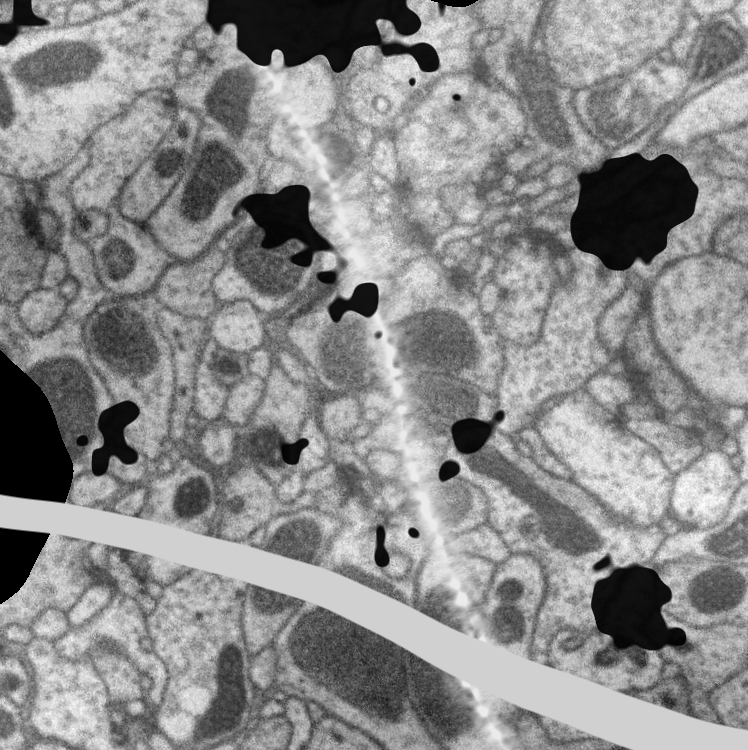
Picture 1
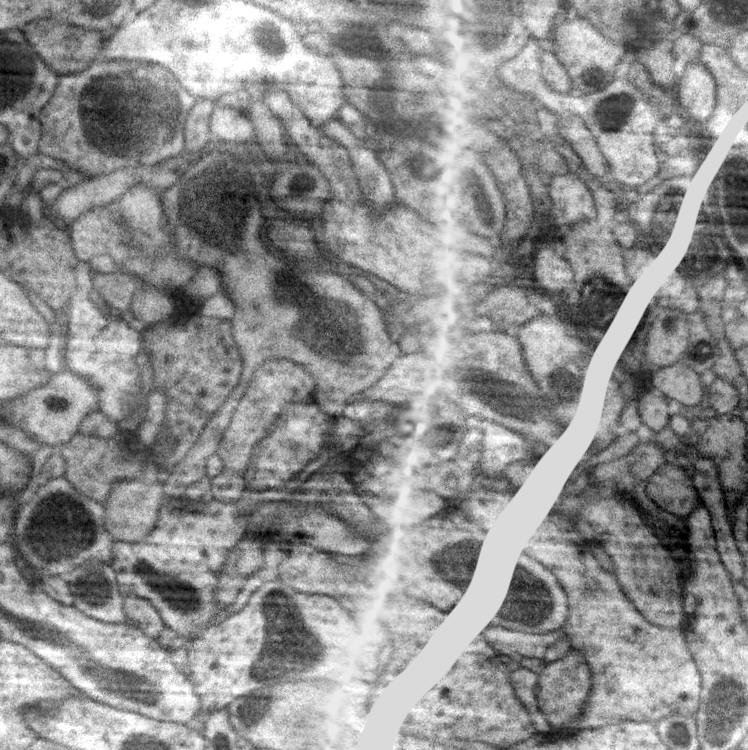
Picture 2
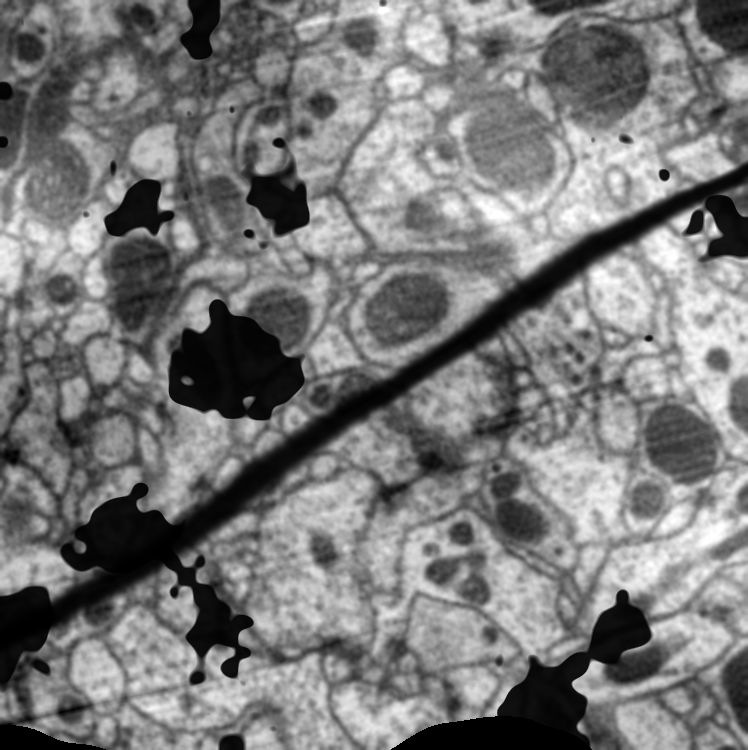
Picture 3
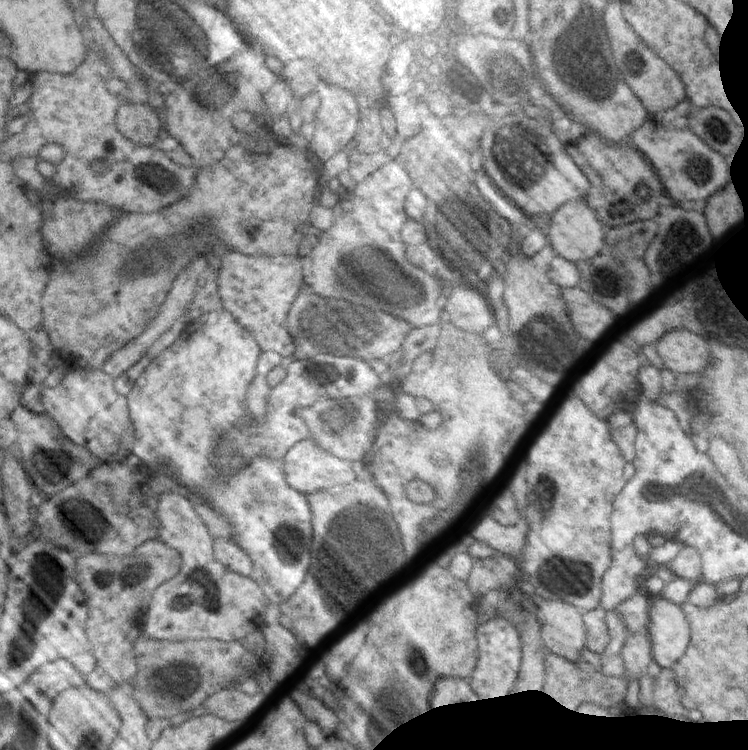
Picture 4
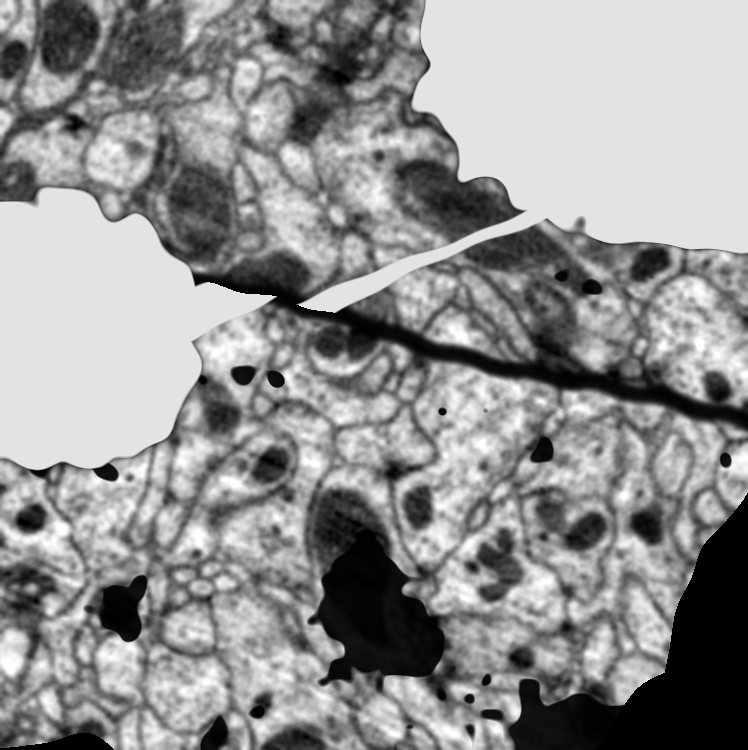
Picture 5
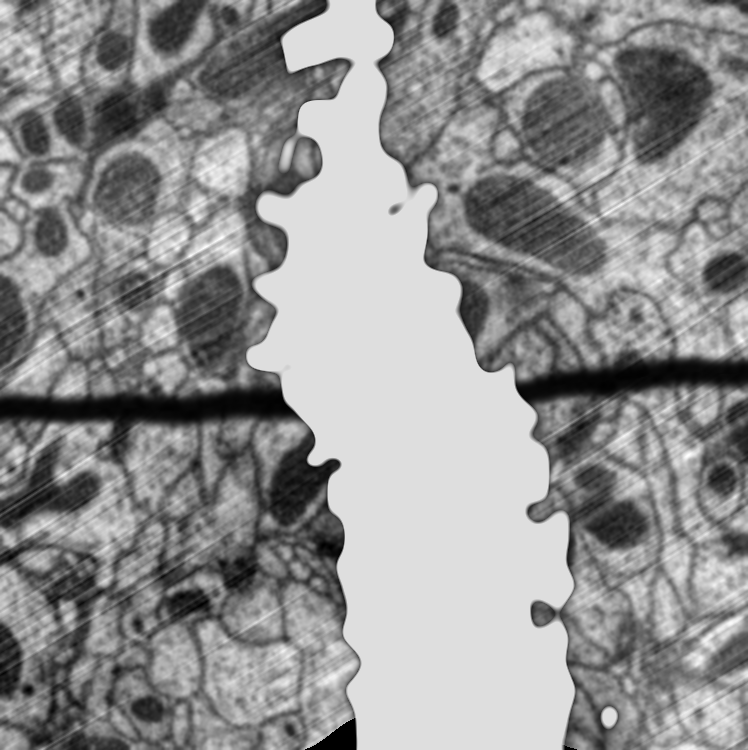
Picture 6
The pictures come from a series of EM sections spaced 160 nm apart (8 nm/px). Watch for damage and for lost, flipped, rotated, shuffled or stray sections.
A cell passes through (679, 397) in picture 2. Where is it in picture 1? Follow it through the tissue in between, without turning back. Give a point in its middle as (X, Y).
(243, 398)

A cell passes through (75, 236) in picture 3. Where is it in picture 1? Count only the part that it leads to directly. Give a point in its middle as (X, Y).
(236, 328)

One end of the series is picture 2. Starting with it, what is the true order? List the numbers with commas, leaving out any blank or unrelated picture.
2, 3, 6, 5, 4, 1

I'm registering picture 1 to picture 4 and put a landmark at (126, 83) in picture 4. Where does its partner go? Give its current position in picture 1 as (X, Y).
(660, 145)

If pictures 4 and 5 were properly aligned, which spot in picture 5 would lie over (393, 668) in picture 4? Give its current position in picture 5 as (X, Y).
(297, 680)

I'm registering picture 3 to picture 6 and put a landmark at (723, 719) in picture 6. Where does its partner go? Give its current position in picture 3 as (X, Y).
(665, 713)

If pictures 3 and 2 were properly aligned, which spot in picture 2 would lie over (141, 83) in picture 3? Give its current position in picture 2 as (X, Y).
(587, 144)

